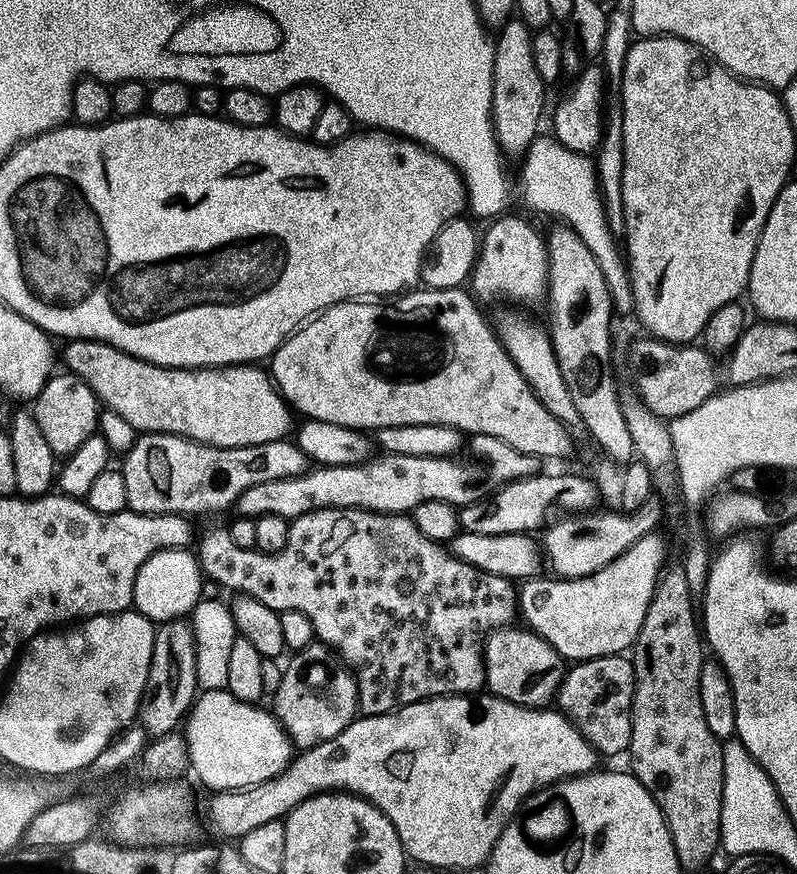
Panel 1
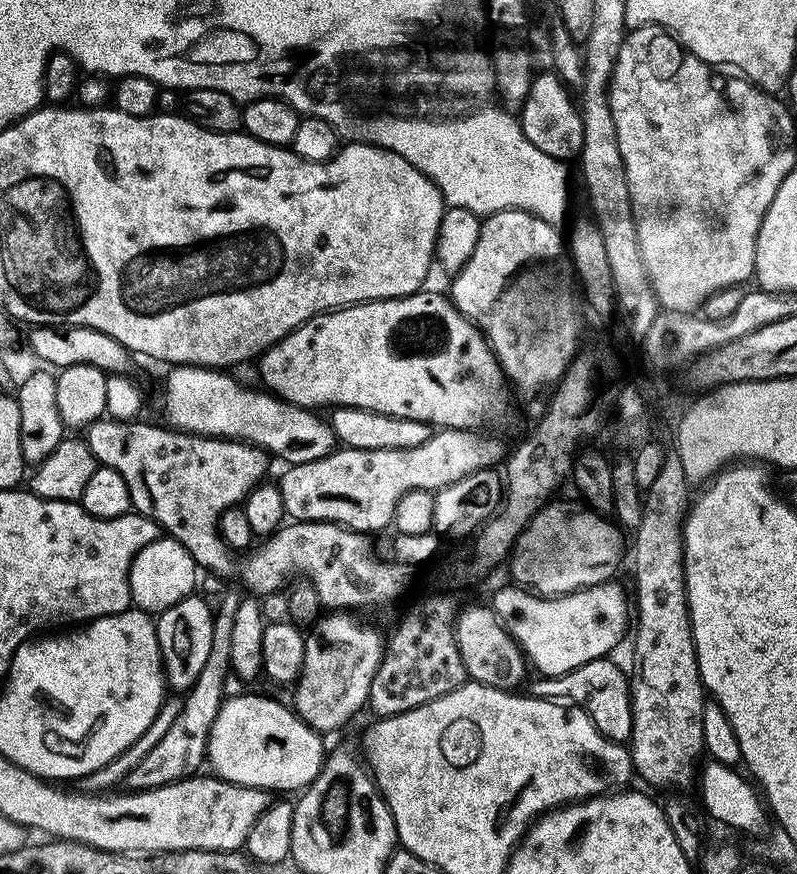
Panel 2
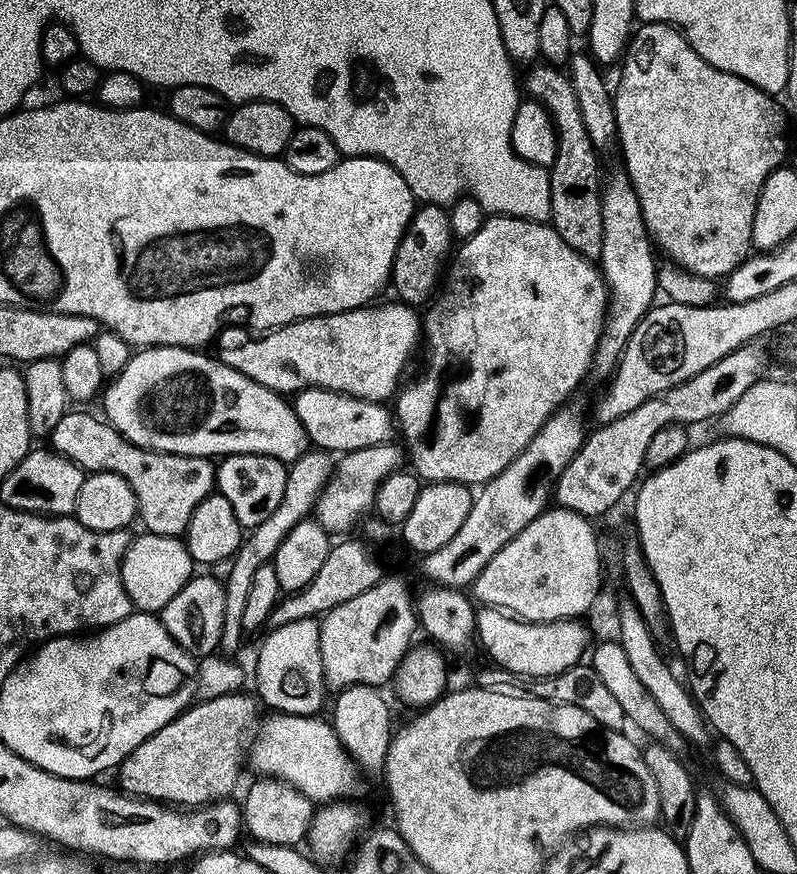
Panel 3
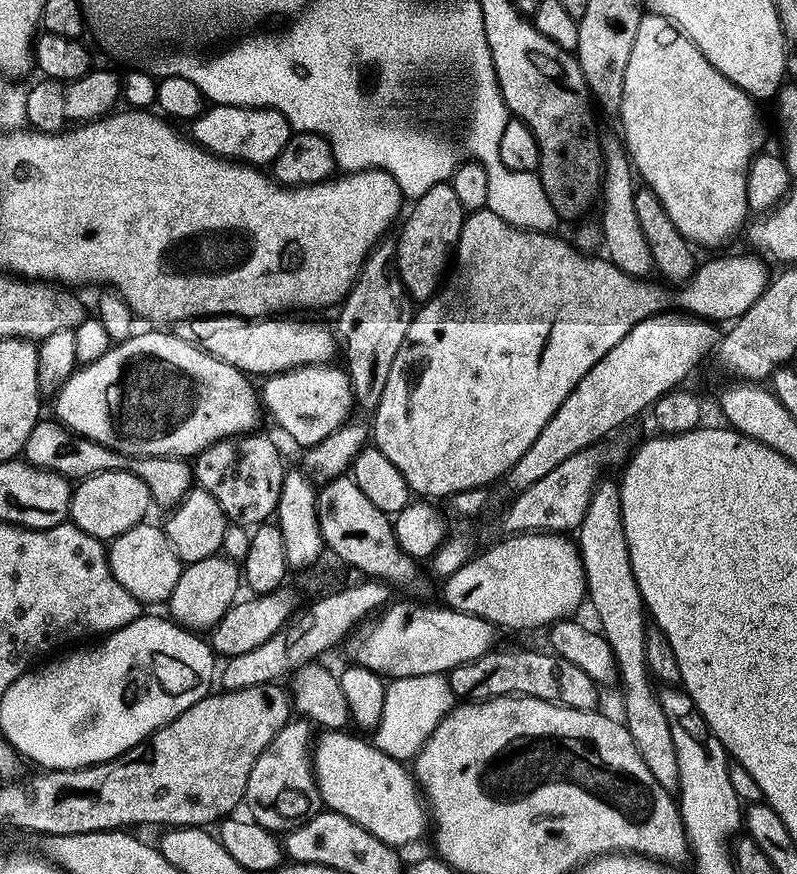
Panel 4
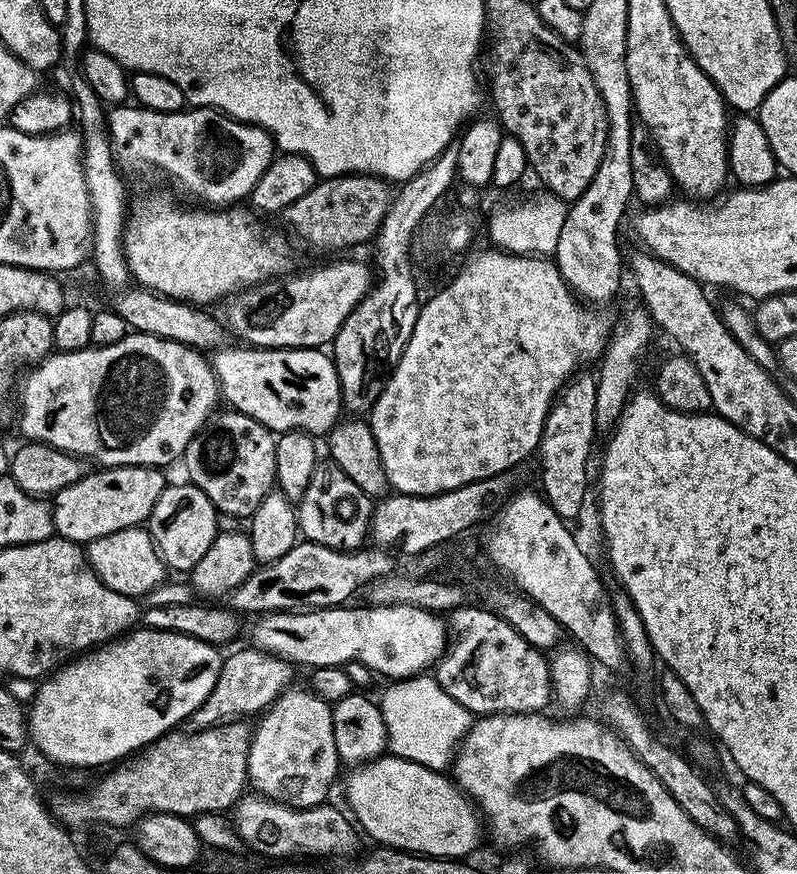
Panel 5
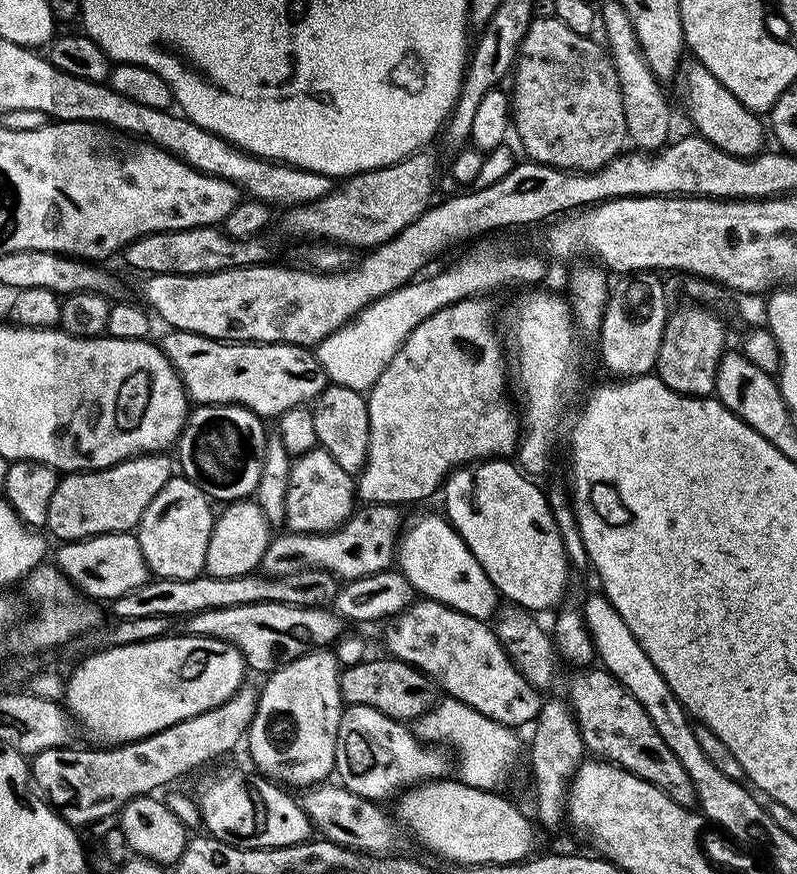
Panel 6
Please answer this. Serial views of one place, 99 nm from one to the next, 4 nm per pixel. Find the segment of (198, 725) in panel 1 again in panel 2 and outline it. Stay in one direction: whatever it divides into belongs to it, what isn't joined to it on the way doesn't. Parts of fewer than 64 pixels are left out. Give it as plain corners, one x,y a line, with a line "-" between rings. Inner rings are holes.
229,696
210,726
206,760
221,780
263,788
272,794
296,794
319,775
326,755
324,740
289,705
287,708
268,696

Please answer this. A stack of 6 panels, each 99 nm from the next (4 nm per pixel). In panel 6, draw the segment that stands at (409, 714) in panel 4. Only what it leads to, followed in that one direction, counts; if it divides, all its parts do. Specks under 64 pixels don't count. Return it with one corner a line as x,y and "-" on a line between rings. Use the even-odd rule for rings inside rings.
451,698
441,699
417,717
414,720
414,731
429,745
449,744
460,759
458,779
466,786
485,790
503,789
520,752
519,733
515,729
494,722
486,718
486,714
478,714
478,710

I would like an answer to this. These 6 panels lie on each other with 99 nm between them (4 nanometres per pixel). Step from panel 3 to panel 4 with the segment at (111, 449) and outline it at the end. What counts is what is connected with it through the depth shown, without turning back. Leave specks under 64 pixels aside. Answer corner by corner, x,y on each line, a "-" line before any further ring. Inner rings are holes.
41,418
34,426
34,430
30,430
30,438
26,438
26,446
22,453
23,459
28,463
38,466
42,470
50,470
62,474
70,482
79,482
88,476
97,476
103,472
114,472
117,470
127,470
133,472
138,478
142,478
142,482
146,482
146,486
150,490
155,507
163,510
175,509
176,505
184,499
186,493
192,491
194,487
194,468
187,459
178,456
124,456
121,452
110,450
106,446
102,446
98,442
94,442
85,436
79,436
77,432
71,430
61,424
55,418

